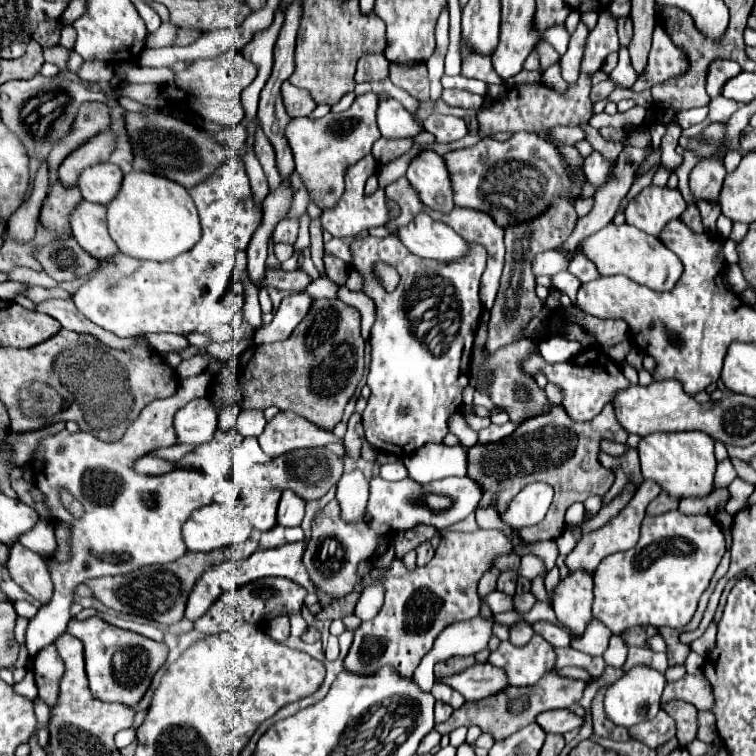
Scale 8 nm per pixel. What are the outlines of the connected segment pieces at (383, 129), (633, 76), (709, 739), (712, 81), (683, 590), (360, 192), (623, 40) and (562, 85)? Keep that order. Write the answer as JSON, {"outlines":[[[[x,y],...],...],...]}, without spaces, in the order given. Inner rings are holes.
{"outlines":[[[[392,97],[384,99],[378,107],[378,127],[380,127],[380,133],[390,139],[414,137],[420,131],[412,115],[406,113],[403,105]]],[[[620,49],[620,59],[616,69],[610,73],[610,81],[614,81],[616,89],[630,89],[638,79],[638,73],[634,71],[630,63],[630,55],[626,49]]],[[[699,710],[697,722],[697,738],[703,742],[712,743],[718,736],[714,715],[710,711]]],[[[714,61],[714,63],[710,63],[710,67],[708,67],[708,77],[706,77],[706,91],[708,91],[708,95],[710,97],[716,97],[716,95],[720,95],[720,89],[722,89],[722,85],[728,81],[728,79],[732,79],[734,75],[738,75],[742,69],[740,69],[740,65],[738,63],[734,63],[734,61]]],[[[678,509],[662,515],[646,515],[638,545],[602,559],[594,573],[594,619],[604,623],[614,635],[622,635],[630,627],[684,627],[692,619],[698,599],[708,587],[724,553],[724,533],[710,515],[684,515]]],[[[366,155],[362,157],[358,163],[350,165],[346,169],[346,175],[344,175],[344,181],[346,181],[346,187],[344,187],[344,195],[340,197],[338,205],[332,207],[330,211],[324,211],[322,213],[322,227],[330,233],[334,233],[334,237],[354,237],[362,231],[368,231],[370,227],[378,227],[378,225],[386,225],[392,221],[390,217],[390,209],[386,205],[386,197],[383,189],[377,189],[372,195],[364,195],[364,185],[366,185],[366,179],[370,175],[376,173],[376,159],[372,155]]],[[[620,17],[618,19],[618,35],[620,35],[620,45],[626,47],[632,39],[632,25],[626,25],[626,23],[632,23],[630,17]]],[[[556,64],[549,67],[546,72],[543,73],[543,84],[551,89],[556,89],[560,93],[564,93],[568,89],[568,83],[564,81],[560,73],[560,65]]]]}

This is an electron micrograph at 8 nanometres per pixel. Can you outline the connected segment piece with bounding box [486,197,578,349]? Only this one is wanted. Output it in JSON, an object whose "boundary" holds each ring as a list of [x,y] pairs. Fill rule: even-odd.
{"boundary":[[[558,197],[558,203],[554,203],[550,211],[544,211],[542,215],[538,215],[538,219],[530,219],[530,223],[518,223],[516,227],[506,227],[506,237],[504,237],[506,265],[500,279],[498,297],[494,301],[494,307],[490,309],[486,349],[500,349],[508,343],[518,341],[522,327],[526,327],[526,323],[542,309],[542,301],[534,293],[536,283],[532,273],[532,259],[542,251],[552,251],[556,247],[562,247],[564,241],[574,231],[576,221],[578,217],[574,207],[564,197]]]}

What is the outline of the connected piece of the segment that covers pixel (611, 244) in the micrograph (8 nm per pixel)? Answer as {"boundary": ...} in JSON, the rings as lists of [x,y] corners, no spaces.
{"boundary":[[[608,223],[602,231],[582,239],[576,251],[586,255],[598,267],[600,275],[626,275],[632,281],[646,285],[654,291],[670,291],[684,271],[678,255],[674,255],[674,251],[664,247],[658,237],[652,237],[628,223],[624,225]]]}

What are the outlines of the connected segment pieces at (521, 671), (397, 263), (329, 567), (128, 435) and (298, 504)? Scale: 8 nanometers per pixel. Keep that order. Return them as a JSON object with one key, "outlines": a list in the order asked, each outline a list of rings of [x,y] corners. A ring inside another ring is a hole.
{"outlines":[[[[534,635],[524,647],[514,647],[510,641],[502,641],[488,659],[490,665],[500,667],[506,673],[508,685],[514,687],[534,685],[544,673],[554,669],[554,661],[556,655],[552,645],[540,635]]],[[[372,235],[358,237],[352,241],[350,251],[352,251],[350,265],[364,277],[362,293],[368,295],[376,305],[376,321],[370,333],[372,361],[368,373],[368,387],[372,393],[368,397],[368,407],[362,413],[364,435],[366,441],[376,451],[406,457],[426,443],[438,443],[438,441],[442,443],[442,439],[448,433],[450,415],[454,415],[462,405],[462,389],[468,385],[468,373],[470,373],[470,359],[474,347],[472,341],[484,311],[478,297],[478,289],[488,253],[486,247],[470,243],[470,255],[464,255],[454,263],[438,263],[434,259],[418,259],[418,255],[410,253],[394,235],[384,239]],[[374,261],[384,261],[398,271],[400,283],[392,293],[386,293],[384,287],[374,277],[372,273]],[[402,407],[408,409],[406,415],[400,415]]],[[[372,477],[370,499],[362,519],[356,519],[352,523],[344,521],[340,517],[340,505],[336,499],[332,499],[324,509],[320,509],[314,515],[312,537],[304,551],[304,567],[310,575],[310,581],[318,587],[318,591],[326,591],[326,595],[334,595],[336,599],[340,599],[348,595],[350,591],[354,591],[354,587],[358,585],[358,563],[374,557],[378,549],[378,541],[386,537],[386,529],[390,533],[408,531],[408,529],[414,529],[416,525],[432,525],[438,531],[448,529],[456,521],[462,521],[464,517],[468,517],[476,509],[480,497],[482,497],[482,491],[478,483],[466,477],[450,477],[450,479],[434,481],[428,485],[414,483],[408,477],[402,481],[386,481],[382,477]],[[428,493],[446,495],[452,499],[452,505],[442,511],[432,511],[424,501],[424,495]]],[[[204,371],[196,377],[180,379],[176,395],[168,399],[156,399],[148,403],[136,421],[130,423],[124,437],[116,443],[104,443],[86,431],[68,433],[62,429],[56,435],[42,439],[32,455],[34,471],[42,471],[44,481],[36,481],[36,487],[44,495],[44,503],[56,523],[70,527],[70,559],[60,563],[54,557],[42,555],[50,563],[50,575],[54,581],[54,597],[36,613],[26,631],[26,647],[30,657],[40,649],[54,643],[64,633],[70,621],[70,605],[74,587],[86,579],[104,575],[124,575],[144,565],[170,563],[180,559],[188,549],[182,541],[182,525],[196,511],[212,503],[216,493],[214,485],[200,471],[172,471],[166,475],[138,475],[134,462],[157,448],[175,445],[174,415],[188,401],[206,397],[212,385],[212,377]],[[58,485],[66,487],[86,509],[82,519],[72,517],[58,497]]],[[[284,491],[278,505],[278,525],[294,527],[300,525],[302,517],[304,517],[304,501],[292,491]]]]}

